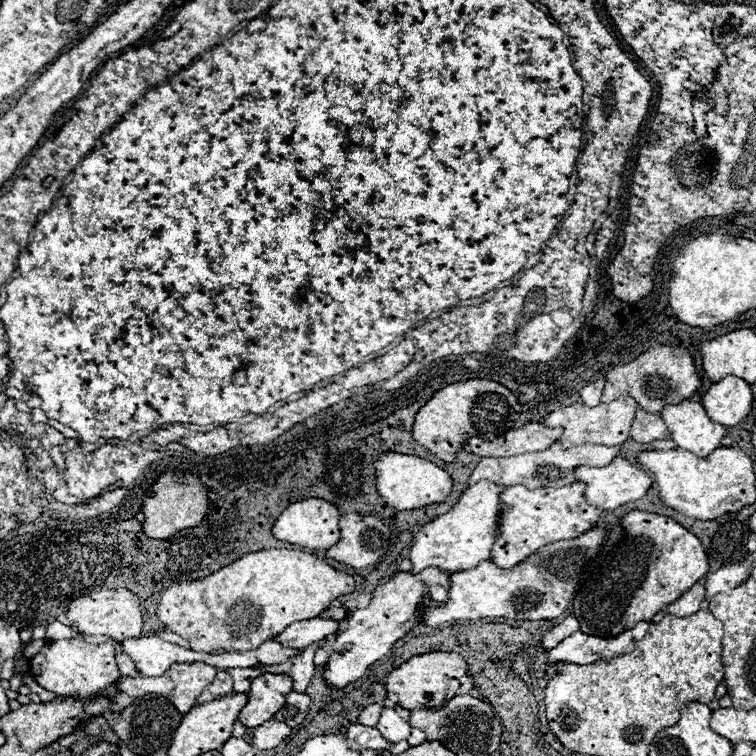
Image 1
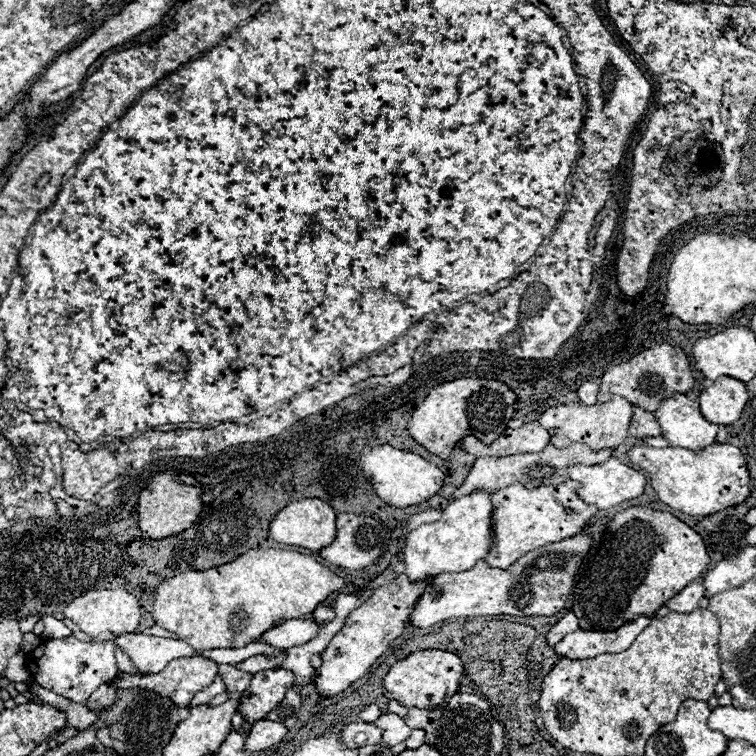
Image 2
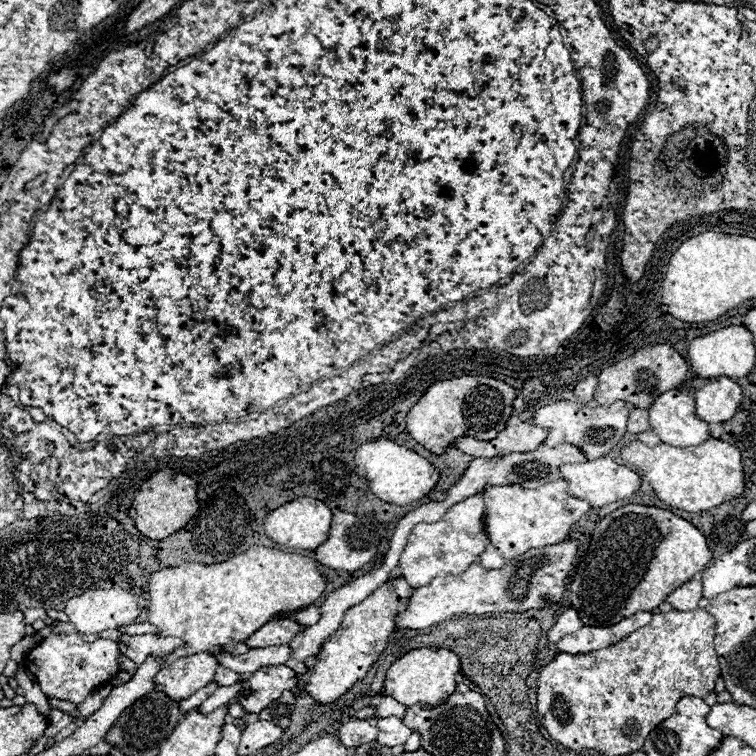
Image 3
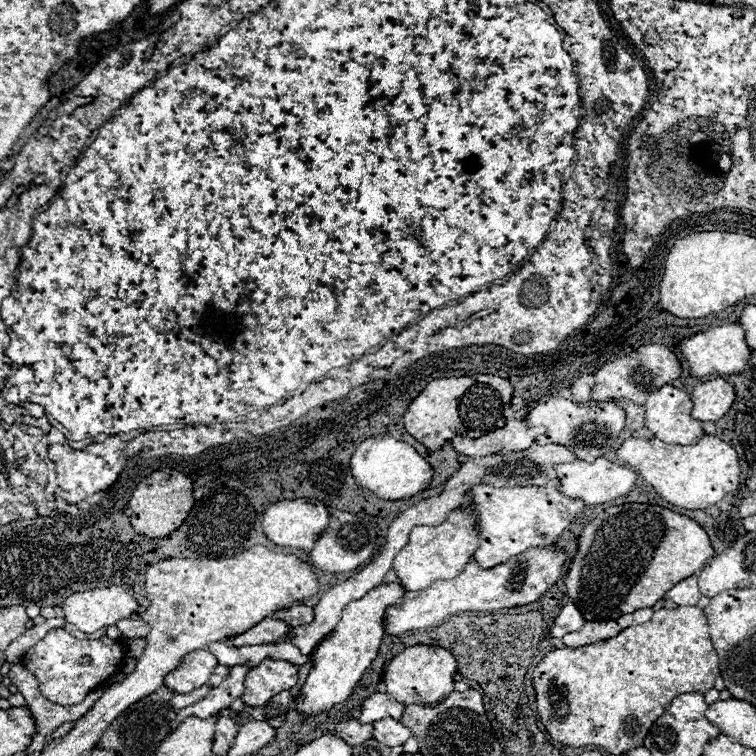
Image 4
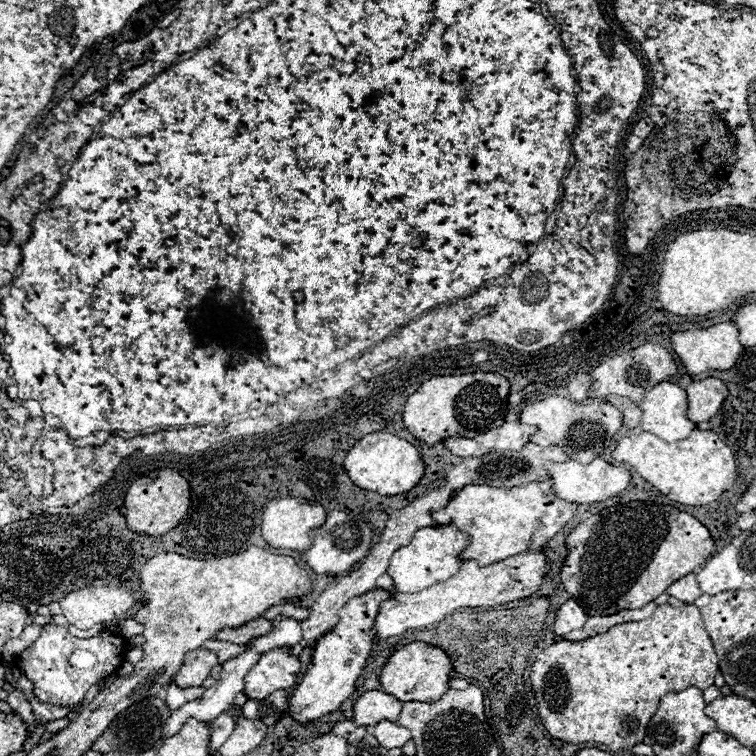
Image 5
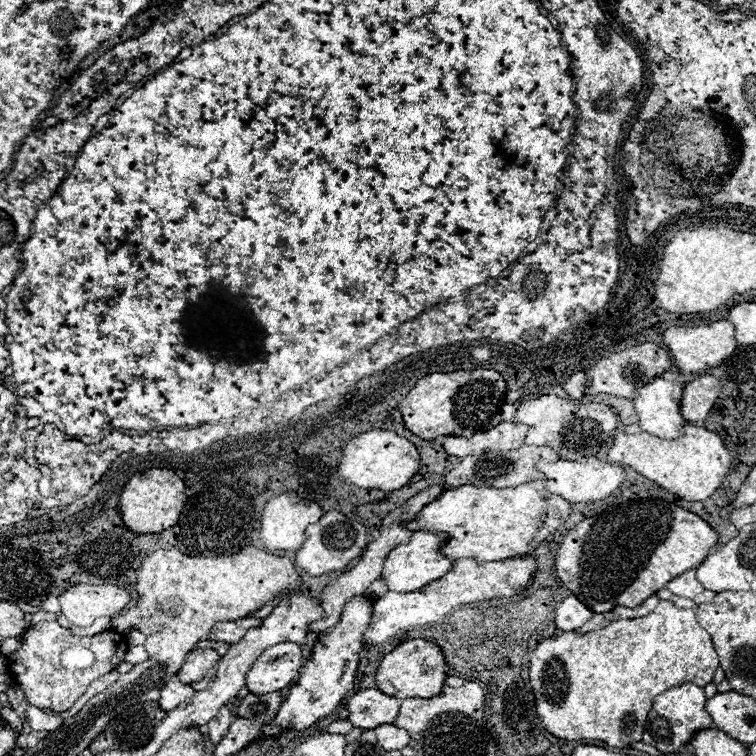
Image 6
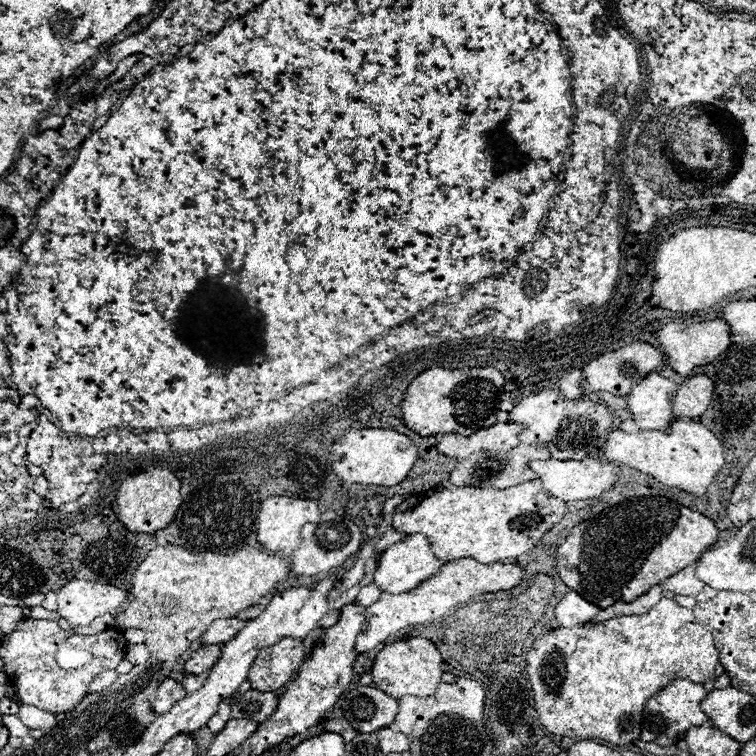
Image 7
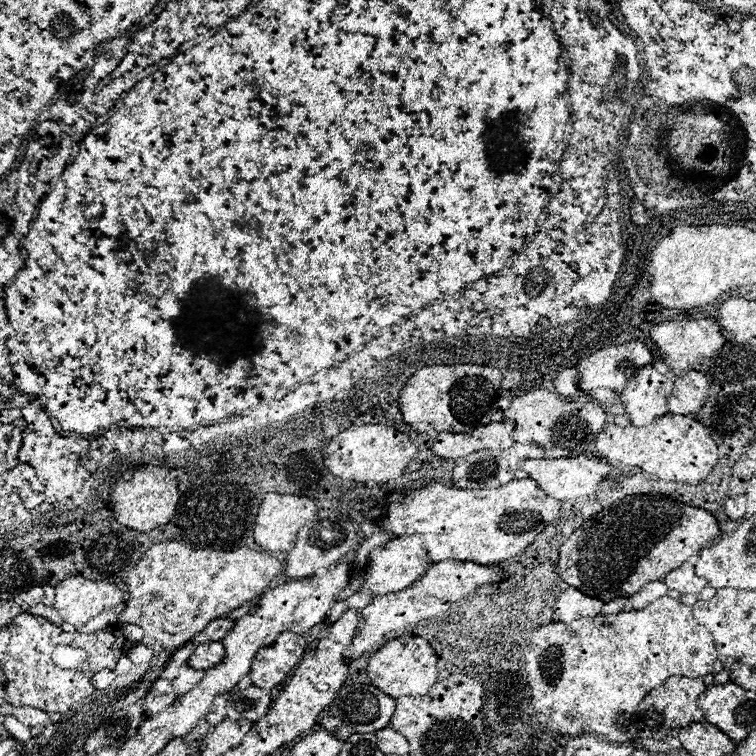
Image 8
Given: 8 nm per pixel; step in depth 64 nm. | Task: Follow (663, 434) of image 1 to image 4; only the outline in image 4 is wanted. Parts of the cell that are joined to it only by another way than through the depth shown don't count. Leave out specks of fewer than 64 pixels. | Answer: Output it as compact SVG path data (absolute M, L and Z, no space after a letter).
M625 398L616 399L615 402L626 410L626 428L636 430L636 428L642 426L642 422L644 422L644 410L642 410L642 406L636 406L634 402L630 402L630 400Z

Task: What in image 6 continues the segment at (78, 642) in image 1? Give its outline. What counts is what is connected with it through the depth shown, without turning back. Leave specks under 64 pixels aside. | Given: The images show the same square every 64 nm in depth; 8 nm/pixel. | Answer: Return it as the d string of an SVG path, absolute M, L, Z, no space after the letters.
M56 620L54 622L38 622L32 624L30 630L24 630L20 636L20 646L8 654L8 670L12 678L16 680L18 688L26 694L28 704L34 704L38 708L48 708L52 712L66 712L74 706L74 702L86 692L88 684L100 678L102 674L108 674L114 670L122 660L128 650L126 636L114 630L106 630L96 636L74 636L70 630L62 628Z

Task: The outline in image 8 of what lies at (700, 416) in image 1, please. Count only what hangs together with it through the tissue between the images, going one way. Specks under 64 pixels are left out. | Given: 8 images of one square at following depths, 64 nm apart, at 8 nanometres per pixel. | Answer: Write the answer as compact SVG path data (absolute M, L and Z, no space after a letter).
M652 366L642 368L620 394L626 414L634 426L646 426L658 416L668 414L668 396L674 388L674 376L662 374Z

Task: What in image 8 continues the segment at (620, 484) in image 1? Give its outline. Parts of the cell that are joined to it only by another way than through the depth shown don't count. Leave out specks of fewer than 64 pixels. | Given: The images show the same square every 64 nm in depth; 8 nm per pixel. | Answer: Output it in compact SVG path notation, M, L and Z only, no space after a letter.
M578 456L578 458L540 458L540 460L526 460L522 468L550 494L552 498L564 502L564 500L574 500L574 498L584 498L592 494L598 484L610 474L612 466L606 460L596 460L592 456Z

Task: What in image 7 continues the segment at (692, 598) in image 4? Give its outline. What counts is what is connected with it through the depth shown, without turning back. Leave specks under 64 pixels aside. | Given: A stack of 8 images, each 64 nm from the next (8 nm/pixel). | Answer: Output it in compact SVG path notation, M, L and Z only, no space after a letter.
M686 566L678 574L672 574L670 578L666 578L666 584L662 586L664 590L672 590L674 594L680 594L680 596L696 596L704 590L706 584L694 576L694 566Z

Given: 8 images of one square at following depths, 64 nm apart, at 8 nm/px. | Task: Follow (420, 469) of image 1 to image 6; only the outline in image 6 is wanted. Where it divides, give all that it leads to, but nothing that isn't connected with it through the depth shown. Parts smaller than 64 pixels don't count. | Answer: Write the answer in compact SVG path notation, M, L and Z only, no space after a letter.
M368 430L360 436L350 438L342 446L342 458L338 464L338 474L360 488L378 488L384 492L398 490L410 482L410 478L420 468L420 454L410 440L398 436L390 430Z

